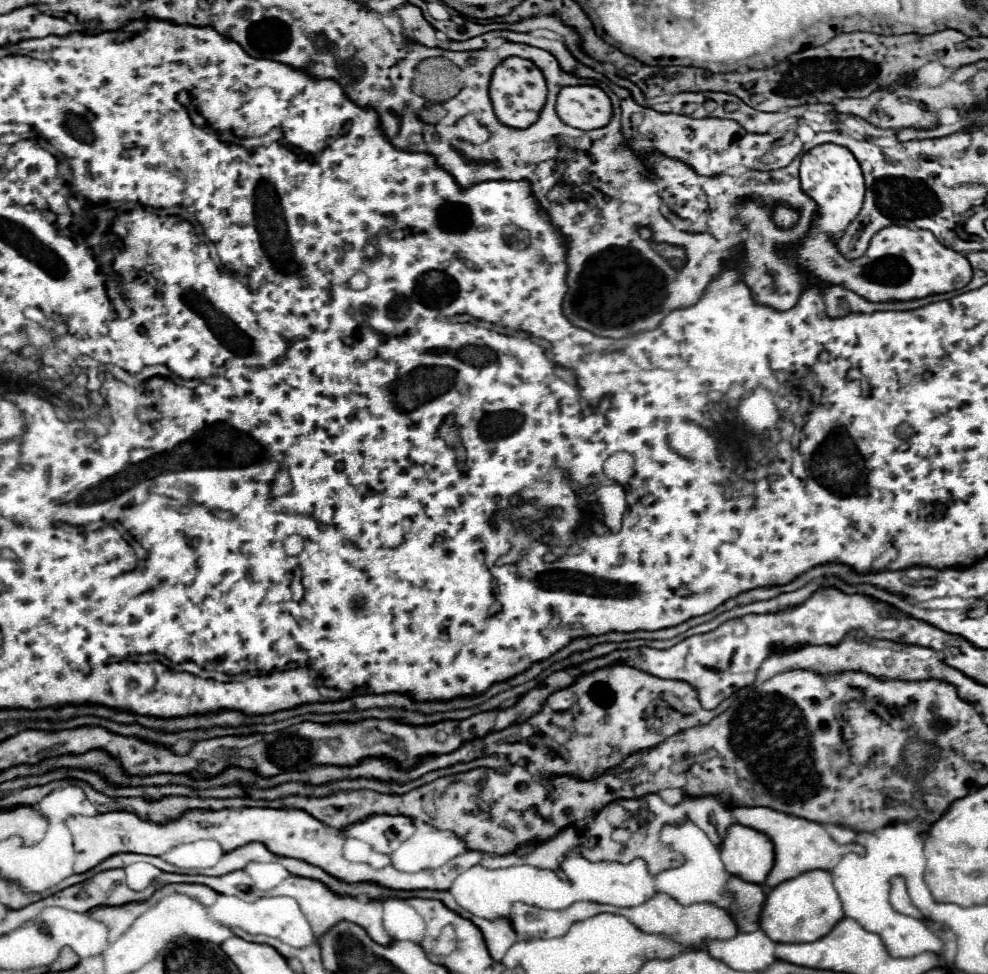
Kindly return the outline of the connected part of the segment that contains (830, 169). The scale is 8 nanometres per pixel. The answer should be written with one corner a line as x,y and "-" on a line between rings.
829,142
805,152
801,162
801,182
805,192
819,204
821,214
817,220
813,220
813,228
803,246
797,248
797,262
801,268
807,268
815,280
843,284
871,302
925,298
931,294
953,292
969,284
969,260
963,254
943,246
931,230
913,230
893,224
873,236
869,250
859,260
843,260
843,256
837,256
839,252
835,250
835,238
843,234
843,228
847,228
847,224
861,210
866,191
861,164
849,148

